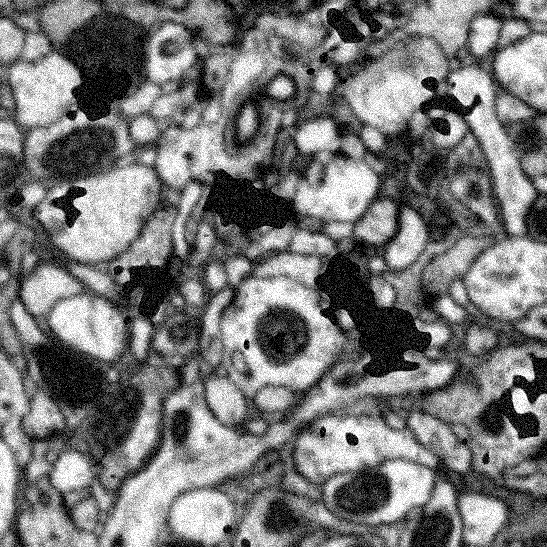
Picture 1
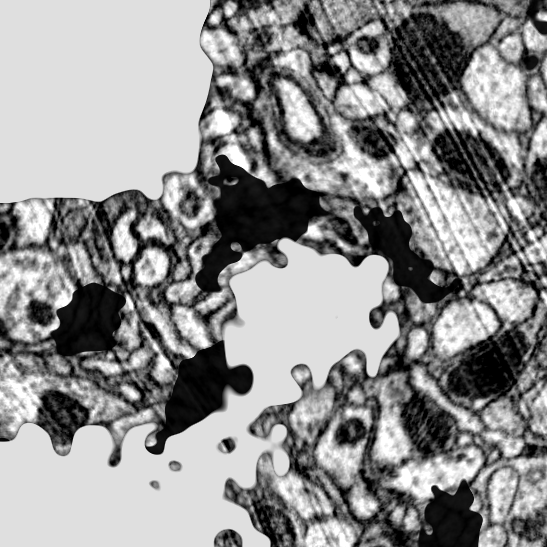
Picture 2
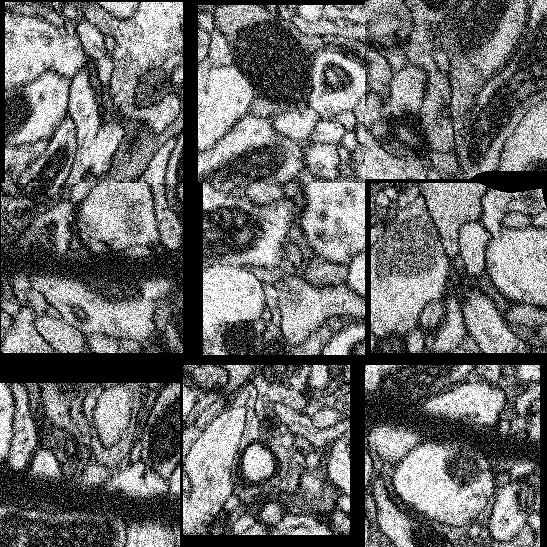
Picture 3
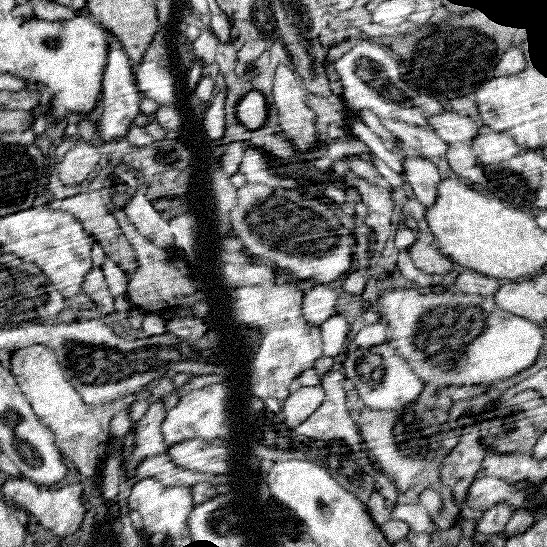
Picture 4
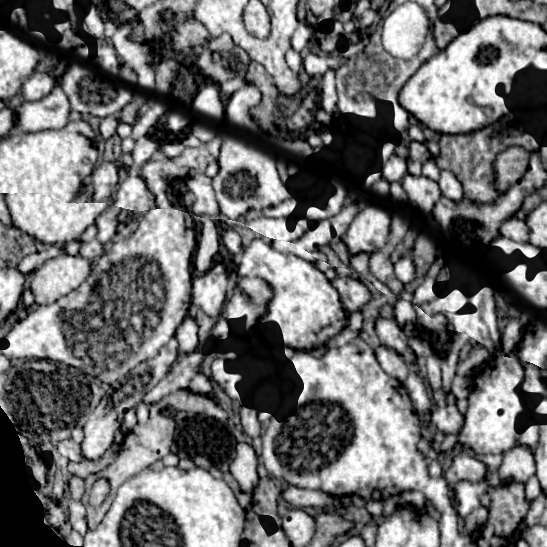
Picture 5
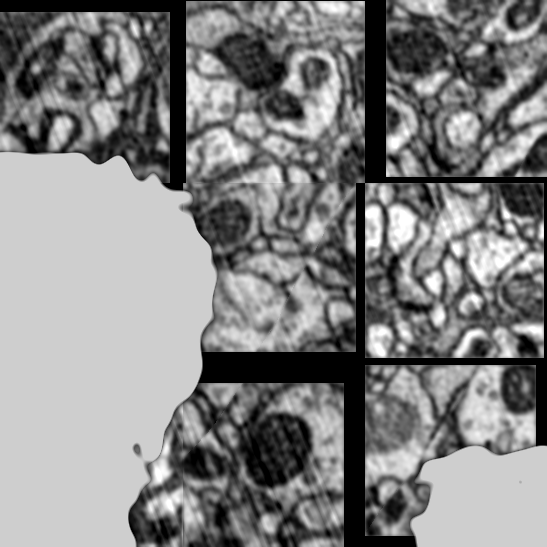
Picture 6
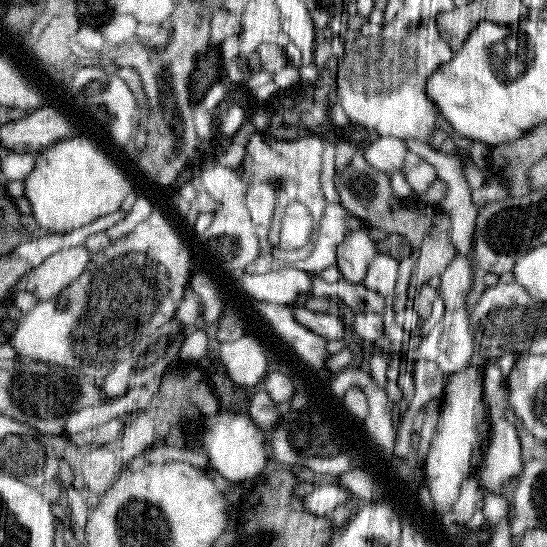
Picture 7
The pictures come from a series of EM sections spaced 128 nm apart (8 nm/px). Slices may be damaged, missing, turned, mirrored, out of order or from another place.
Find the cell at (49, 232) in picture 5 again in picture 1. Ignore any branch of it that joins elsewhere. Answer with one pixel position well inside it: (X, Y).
(92, 220)

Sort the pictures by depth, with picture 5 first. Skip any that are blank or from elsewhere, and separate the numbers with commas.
5, 7, 6, 4, 3, 1, 2

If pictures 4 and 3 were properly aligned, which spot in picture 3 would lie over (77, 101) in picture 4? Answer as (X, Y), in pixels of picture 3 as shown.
(505, 306)

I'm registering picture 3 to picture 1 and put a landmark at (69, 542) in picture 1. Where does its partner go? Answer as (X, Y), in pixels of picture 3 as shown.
(430, 154)

